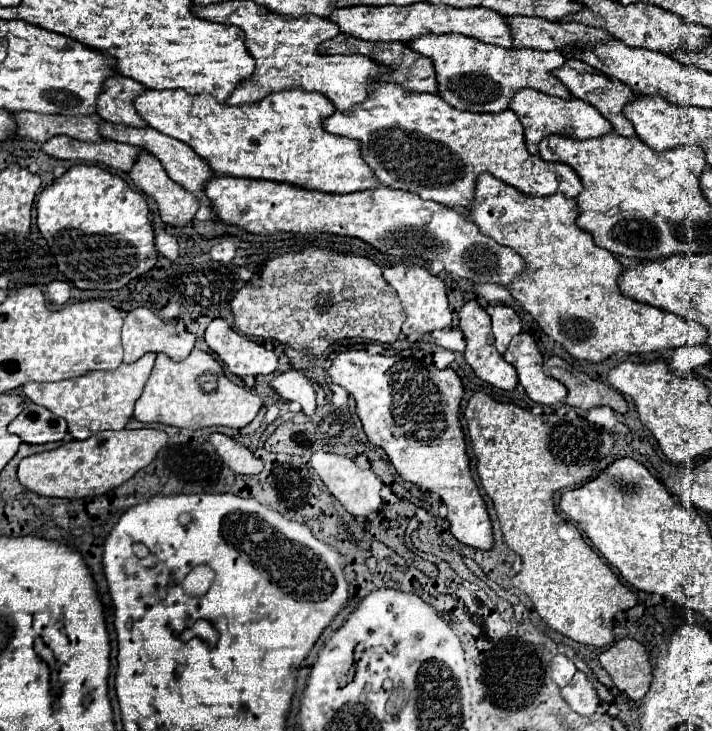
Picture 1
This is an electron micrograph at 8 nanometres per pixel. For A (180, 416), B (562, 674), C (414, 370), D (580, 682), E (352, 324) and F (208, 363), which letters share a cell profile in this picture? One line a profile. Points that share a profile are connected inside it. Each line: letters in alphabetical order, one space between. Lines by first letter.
A F
B
C
D
E

